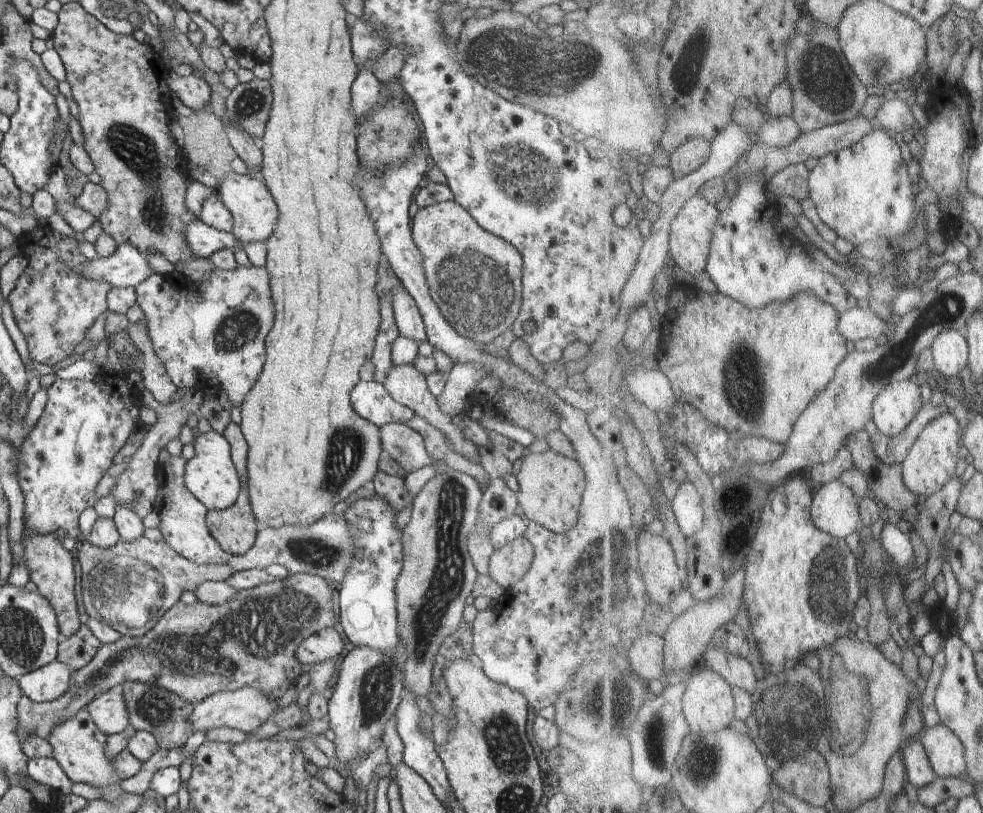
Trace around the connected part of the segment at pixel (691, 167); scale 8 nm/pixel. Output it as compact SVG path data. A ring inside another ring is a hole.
M691 138L673 155L670 166L674 167L677 179L681 179L702 168L712 156L713 141L707 138Z

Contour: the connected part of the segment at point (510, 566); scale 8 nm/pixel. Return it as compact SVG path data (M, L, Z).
M526 535L512 539L490 555L489 575L508 590L528 572L534 555L535 547Z

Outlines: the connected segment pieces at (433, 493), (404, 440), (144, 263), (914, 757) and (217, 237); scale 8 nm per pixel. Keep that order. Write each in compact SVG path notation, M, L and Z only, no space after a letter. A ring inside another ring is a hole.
M454 469L431 478L415 496L411 517L403 528L403 567L396 581L397 623L399 638L406 645L407 661L403 668L403 688L416 696L427 696L432 684L433 660L441 642L463 621L466 598L474 590L478 572L467 549L467 536L475 528L479 518L479 504L483 489L470 475Z
M386 423L379 427L383 456L398 462L407 473L434 462L426 450L422 435L406 423Z
M130 243L117 245L114 254L100 257L84 265L86 278L108 281L113 287L137 287L142 281L155 274L145 254Z
M922 739L914 740L906 747L905 757L909 768L909 780L919 789L934 784L941 777Z
M200 218L185 228L185 237L193 254L204 258L210 258L213 252L220 249L233 250L238 242L232 232L219 231L216 227L204 224Z

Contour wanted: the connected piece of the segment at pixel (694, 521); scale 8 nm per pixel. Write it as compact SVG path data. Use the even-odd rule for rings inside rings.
M693 482L683 483L680 486L673 505L680 526L689 537L698 534L704 528L706 522L704 496Z

